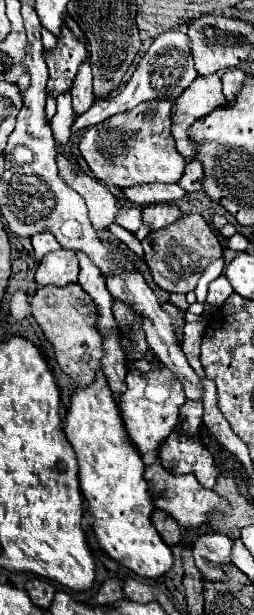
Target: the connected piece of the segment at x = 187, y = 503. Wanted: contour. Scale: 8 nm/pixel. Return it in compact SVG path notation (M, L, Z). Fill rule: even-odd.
M159 458L145 468L145 480L149 482L149 492L153 494L153 504L155 508L159 510L165 510L167 514L171 514L179 524L183 526L191 526L191 528L197 528L201 526L205 520L209 520L213 514L213 510L219 510L223 514L229 514L231 512L231 506L227 500L219 498L213 490L207 490L203 488L197 478L193 474L183 474L183 476L175 476L171 474L169 470L165 470L159 462Z

